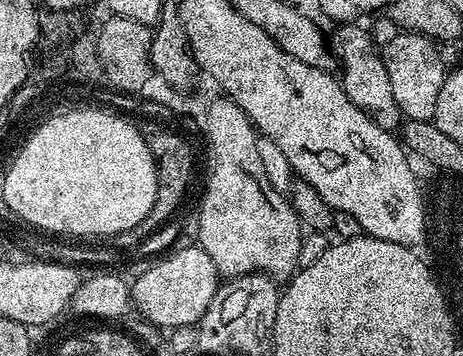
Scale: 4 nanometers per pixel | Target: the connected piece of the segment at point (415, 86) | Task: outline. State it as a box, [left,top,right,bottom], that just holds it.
[382,31,446,121]

